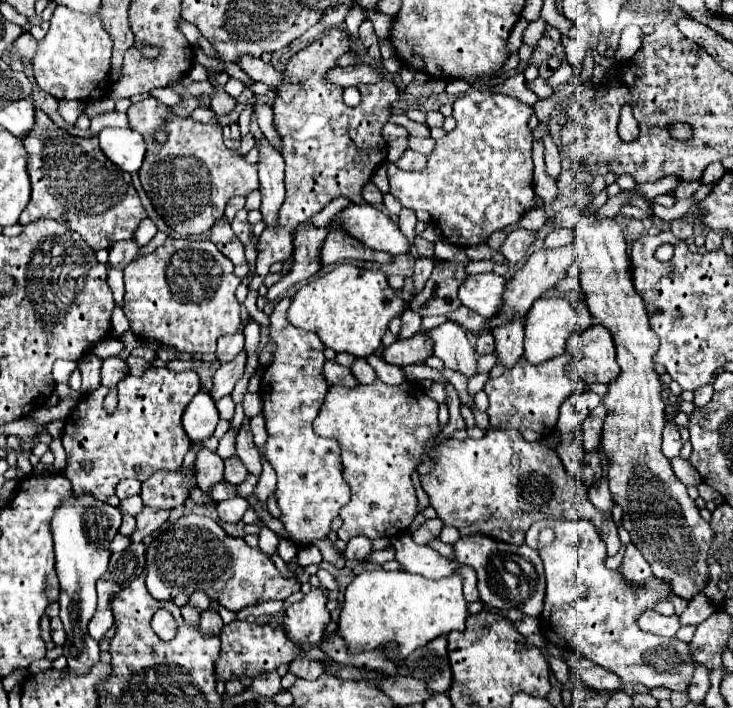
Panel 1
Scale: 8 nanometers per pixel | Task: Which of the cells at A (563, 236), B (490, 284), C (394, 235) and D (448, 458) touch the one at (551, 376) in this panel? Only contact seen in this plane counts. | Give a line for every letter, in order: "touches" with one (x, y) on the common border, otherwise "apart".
A: apart
B: apart
C: apart
D: touches (519, 433)

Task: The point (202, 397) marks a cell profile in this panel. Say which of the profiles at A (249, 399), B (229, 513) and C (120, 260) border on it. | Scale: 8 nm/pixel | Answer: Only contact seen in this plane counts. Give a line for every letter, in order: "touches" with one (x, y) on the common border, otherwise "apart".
A: apart
B: apart
C: apart

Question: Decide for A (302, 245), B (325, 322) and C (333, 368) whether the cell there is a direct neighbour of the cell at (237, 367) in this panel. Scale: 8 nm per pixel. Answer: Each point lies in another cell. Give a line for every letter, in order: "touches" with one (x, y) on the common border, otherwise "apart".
A: apart
B: apart
C: apart

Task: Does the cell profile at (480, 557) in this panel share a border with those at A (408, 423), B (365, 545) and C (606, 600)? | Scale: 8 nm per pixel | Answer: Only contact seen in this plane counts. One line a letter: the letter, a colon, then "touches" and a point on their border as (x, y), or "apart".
A: apart
B: apart
C: touches (544, 575)

